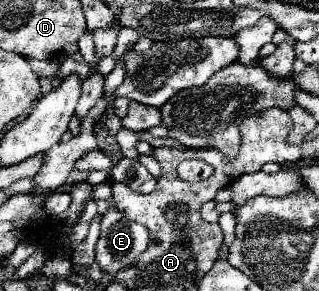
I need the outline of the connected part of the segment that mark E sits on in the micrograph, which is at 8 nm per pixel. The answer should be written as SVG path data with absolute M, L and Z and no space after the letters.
M109 209L101 219L95 263L101 271L115 275L133 265L149 245L149 233L141 223L129 221L121 211Z

